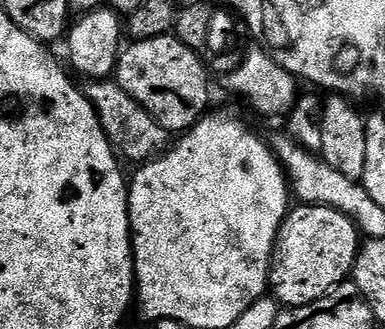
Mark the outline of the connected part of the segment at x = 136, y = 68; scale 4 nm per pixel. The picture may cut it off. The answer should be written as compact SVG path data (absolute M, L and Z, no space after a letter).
M173 34L138 40L130 43L118 56L115 79L124 92L131 94L131 98L135 98L135 102L139 102L139 106L143 106L143 110L147 110L147 114L151 114L151 118L159 122L159 126L163 126L170 134L184 134L206 115L208 108L205 107L209 104L210 73L206 61L204 64L197 56L200 55Z

